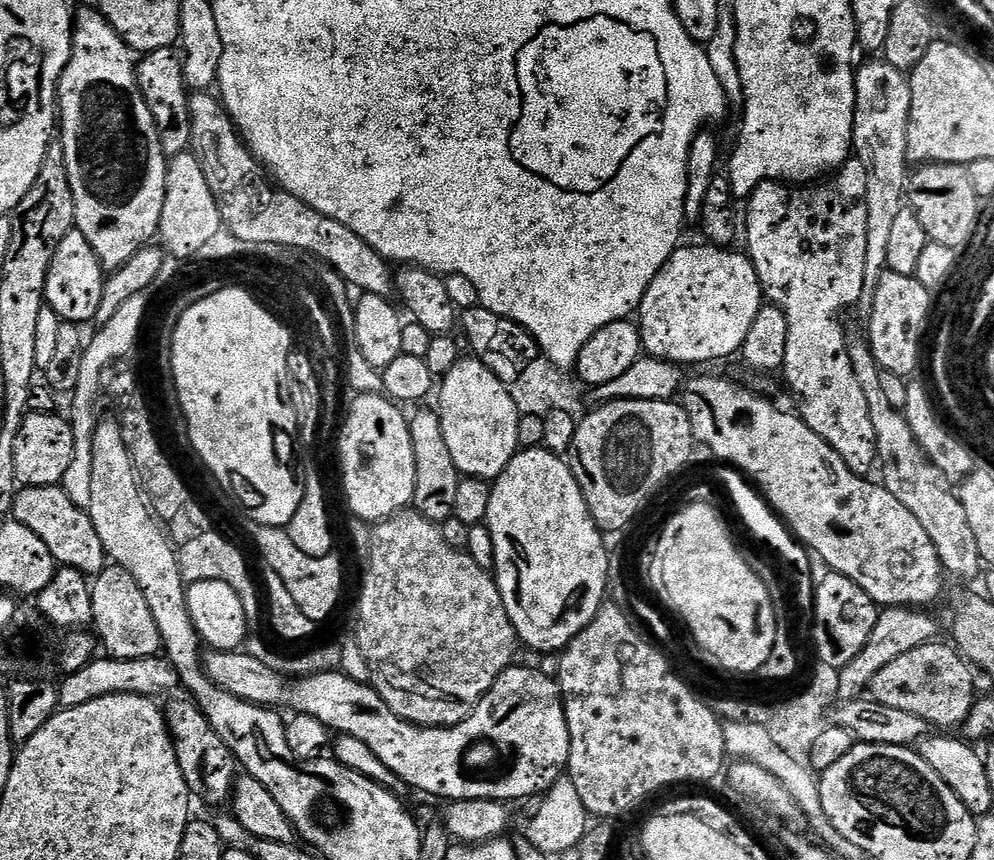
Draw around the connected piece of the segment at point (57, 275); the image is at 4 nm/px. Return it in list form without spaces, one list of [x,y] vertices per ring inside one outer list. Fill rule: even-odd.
[[[78,230],[68,232],[54,254],[54,262],[46,278],[44,298],[47,307],[53,308],[60,315],[61,321],[84,326],[84,323],[94,321],[98,313],[105,279],[106,269],[98,254],[94,254],[90,242],[86,242],[86,238]]]

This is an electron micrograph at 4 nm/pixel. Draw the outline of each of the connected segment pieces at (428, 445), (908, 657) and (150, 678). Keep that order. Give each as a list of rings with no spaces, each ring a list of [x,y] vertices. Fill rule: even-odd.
[[[421,407],[419,410],[421,412],[411,413],[410,423],[408,429],[410,430],[410,438],[414,442],[414,462],[416,463],[416,485],[414,486],[414,498],[412,499],[412,504],[414,505],[415,511],[420,512],[427,518],[427,520],[432,521],[433,524],[441,525],[445,520],[449,520],[452,517],[452,511],[454,510],[454,502],[458,502],[458,486],[462,479],[459,470],[454,466],[454,458],[450,458],[450,450],[446,447],[446,438],[442,434],[442,422],[440,421],[439,411],[433,410],[432,412],[428,408]]]
[[[940,643],[923,644],[902,654],[902,658],[894,658],[894,662],[890,662],[890,666],[882,666],[882,670],[878,670],[878,674],[874,674],[872,679],[871,699],[876,700],[882,706],[894,706],[894,710],[906,710],[906,714],[918,714],[918,718],[922,718],[933,729],[959,729],[978,699],[976,684],[972,681],[974,672],[968,661],[960,655],[955,647],[947,648],[946,645]]]
[[[163,655],[146,658],[93,658],[88,665],[77,672],[69,672],[58,684],[59,707],[61,709],[74,706],[86,706],[86,702],[94,702],[94,698],[106,698],[118,694],[134,694],[149,698],[160,698],[163,692],[172,692],[181,687],[180,675],[174,666]]]

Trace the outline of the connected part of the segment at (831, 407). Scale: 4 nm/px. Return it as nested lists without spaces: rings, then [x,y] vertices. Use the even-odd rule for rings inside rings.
[[[849,158],[831,173],[827,178],[821,179],[819,182],[809,183],[807,186],[793,186],[787,182],[777,182],[767,180],[764,184],[760,184],[754,189],[752,195],[747,197],[748,217],[745,218],[744,224],[742,220],[742,236],[748,239],[748,248],[746,247],[746,255],[752,261],[754,270],[758,274],[758,282],[763,299],[767,303],[776,305],[786,314],[786,362],[782,369],[782,377],[788,383],[788,388],[792,391],[792,396],[796,399],[794,405],[795,411],[800,419],[806,422],[806,426],[810,426],[810,430],[814,430],[814,434],[818,434],[818,438],[822,438],[828,445],[835,450],[842,458],[842,462],[846,462],[846,466],[855,469],[856,464],[872,464],[877,463],[876,458],[876,439],[874,438],[874,422],[870,422],[870,409],[866,407],[866,393],[862,390],[862,385],[858,383],[858,378],[854,374],[854,366],[848,357],[848,341],[849,337],[844,336],[844,324],[840,319],[844,316],[844,311],[848,307],[850,309],[859,302],[859,296],[862,294],[863,288],[863,271],[866,263],[866,232],[867,232],[867,172],[865,166],[857,158]]]

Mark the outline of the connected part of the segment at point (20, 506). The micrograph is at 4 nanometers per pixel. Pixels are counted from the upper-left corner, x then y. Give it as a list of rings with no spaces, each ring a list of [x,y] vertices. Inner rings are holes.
[[[21,487],[16,494],[11,519],[26,526],[26,530],[34,530],[34,534],[38,534],[42,542],[46,542],[57,565],[82,570],[89,578],[99,576],[100,571],[106,567],[102,538],[98,538],[98,530],[94,530],[94,522],[88,517],[85,509],[74,506],[74,502],[70,502],[63,487]]]

